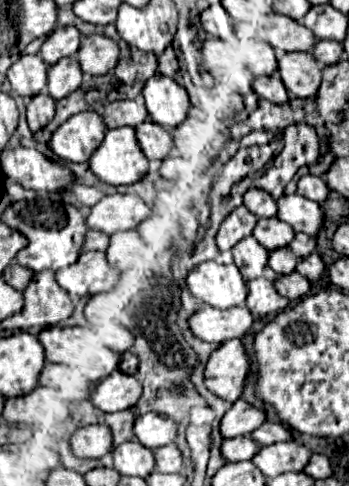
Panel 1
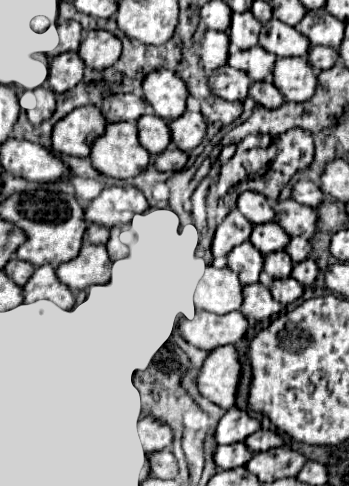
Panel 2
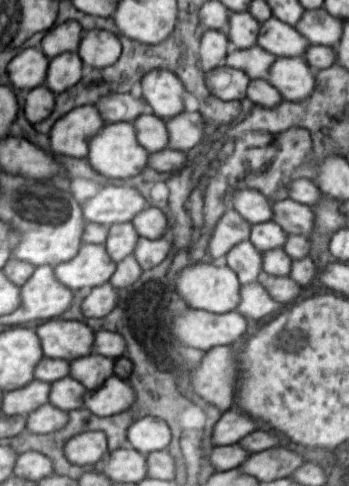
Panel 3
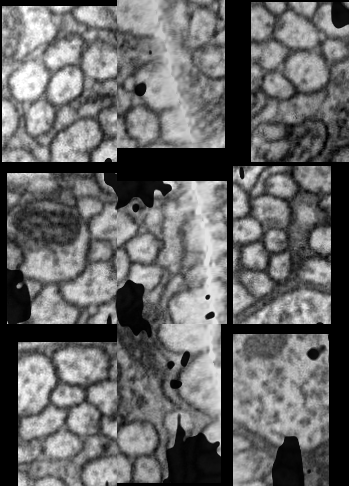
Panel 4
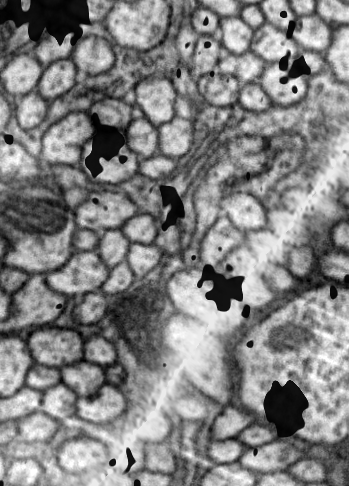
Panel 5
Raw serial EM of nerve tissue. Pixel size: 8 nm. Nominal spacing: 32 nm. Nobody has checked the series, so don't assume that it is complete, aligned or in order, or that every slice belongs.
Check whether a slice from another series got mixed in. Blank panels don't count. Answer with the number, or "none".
none

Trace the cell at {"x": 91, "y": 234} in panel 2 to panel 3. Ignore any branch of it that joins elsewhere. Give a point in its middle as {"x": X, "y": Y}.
{"x": 98, "y": 234}

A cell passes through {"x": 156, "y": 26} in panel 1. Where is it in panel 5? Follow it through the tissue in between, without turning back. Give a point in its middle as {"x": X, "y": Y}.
{"x": 142, "y": 25}

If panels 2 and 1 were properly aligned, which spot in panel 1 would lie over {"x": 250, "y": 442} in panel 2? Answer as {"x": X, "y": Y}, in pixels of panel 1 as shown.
{"x": 252, "y": 436}

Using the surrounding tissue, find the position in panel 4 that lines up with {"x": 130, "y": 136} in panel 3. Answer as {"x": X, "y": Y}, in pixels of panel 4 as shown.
{"x": 123, "y": 130}

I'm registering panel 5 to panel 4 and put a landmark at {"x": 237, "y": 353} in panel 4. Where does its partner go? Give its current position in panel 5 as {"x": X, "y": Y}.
{"x": 263, "y": 345}

